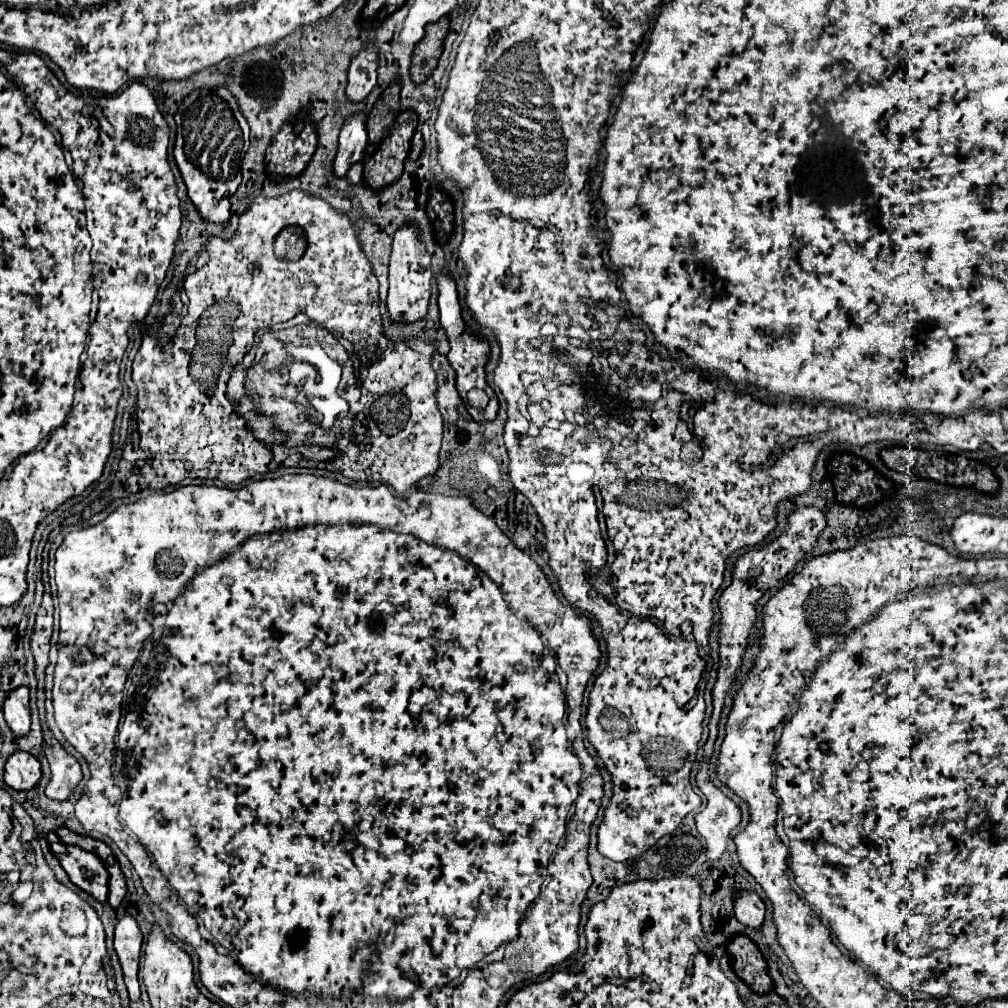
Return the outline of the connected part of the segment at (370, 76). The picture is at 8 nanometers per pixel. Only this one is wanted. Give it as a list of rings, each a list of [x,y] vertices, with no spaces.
[[[364,48],[358,56],[352,58],[346,86],[346,96],[350,102],[362,102],[370,94],[370,90],[376,86],[376,68],[378,56],[374,48]]]

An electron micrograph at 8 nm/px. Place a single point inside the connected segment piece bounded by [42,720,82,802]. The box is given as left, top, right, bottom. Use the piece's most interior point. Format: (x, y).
(66, 774)

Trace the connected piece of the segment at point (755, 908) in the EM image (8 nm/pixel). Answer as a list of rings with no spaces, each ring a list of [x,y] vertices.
[[[744,892],[734,902],[734,914],[742,924],[746,924],[748,928],[758,930],[762,926],[762,922],[764,922],[766,906],[764,906],[762,898],[756,892]]]

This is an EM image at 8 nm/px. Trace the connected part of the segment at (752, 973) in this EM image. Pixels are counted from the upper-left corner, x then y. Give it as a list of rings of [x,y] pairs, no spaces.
[[[736,936],[728,944],[728,956],[730,956],[732,968],[738,974],[738,978],[746,986],[750,986],[754,992],[766,994],[766,992],[774,990],[774,982],[768,974],[766,960],[760,954],[758,946],[750,938]]]

